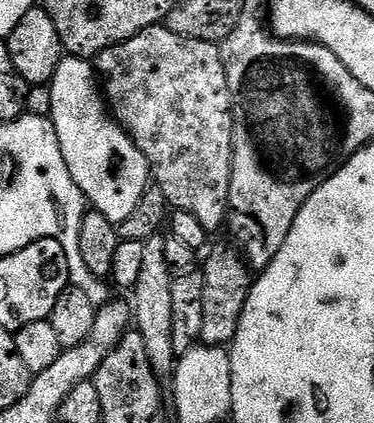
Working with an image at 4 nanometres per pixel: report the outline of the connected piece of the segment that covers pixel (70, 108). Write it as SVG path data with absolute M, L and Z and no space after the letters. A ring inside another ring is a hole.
M65 56L59 61L57 72L49 85L50 120L57 132L57 144L61 144L61 156L69 168L69 176L73 176L90 209L96 210L101 216L105 216L105 220L116 224L129 220L133 208L137 208L137 200L141 200L149 185L149 167L137 144L133 144L133 140L123 131L122 126L112 118L101 93L94 65L85 58Z

